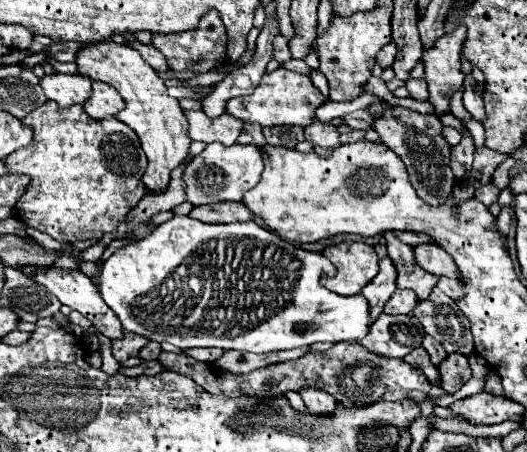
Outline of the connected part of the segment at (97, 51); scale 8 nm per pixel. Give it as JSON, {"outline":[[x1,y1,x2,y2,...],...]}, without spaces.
{"outline":[[106,40,100,44,88,44,76,52,76,66,78,72,88,76,90,80,102,80,118,90,122,100,126,102,126,108,116,114,118,120,128,124,140,138,142,150,148,158,148,168,142,176,144,186,160,194,170,184,170,174,176,166,180,166,188,156,190,136,188,136,188,120,178,104,176,98,170,98,166,94,164,80,158,76,154,68,144,64,140,52,136,52,130,46,116,44,114,40]]}

